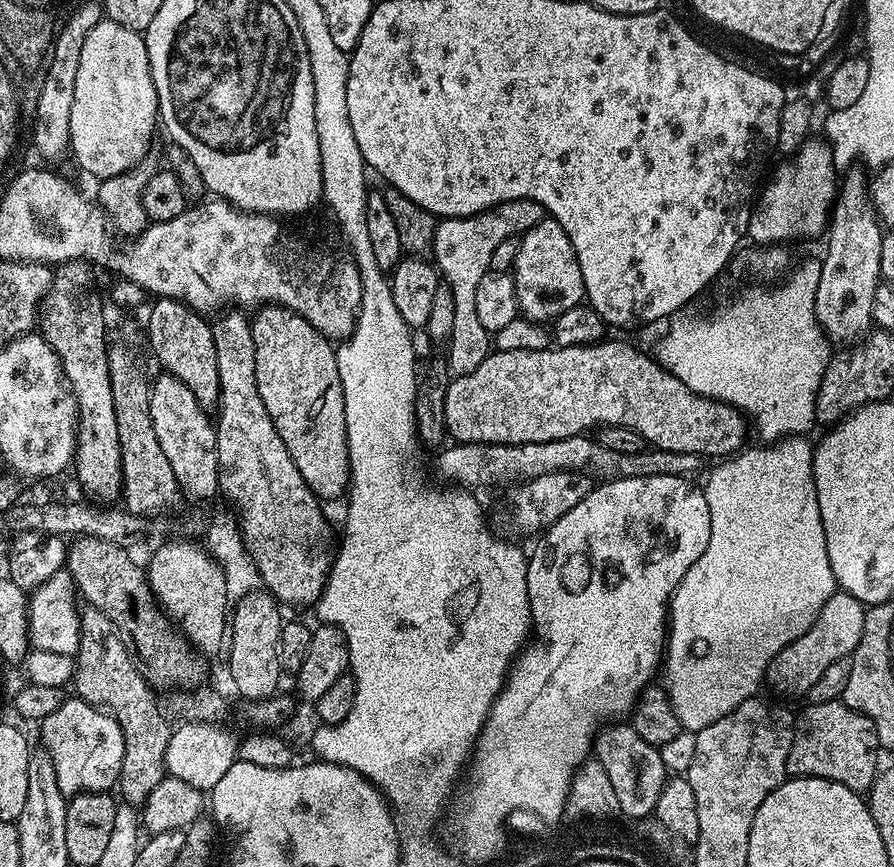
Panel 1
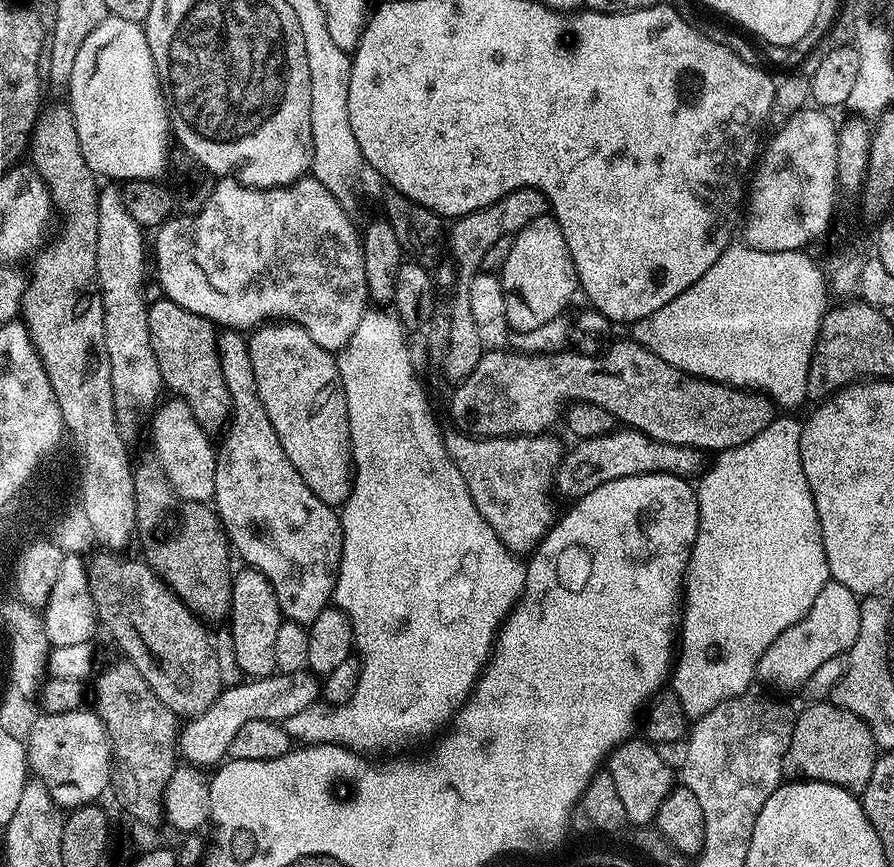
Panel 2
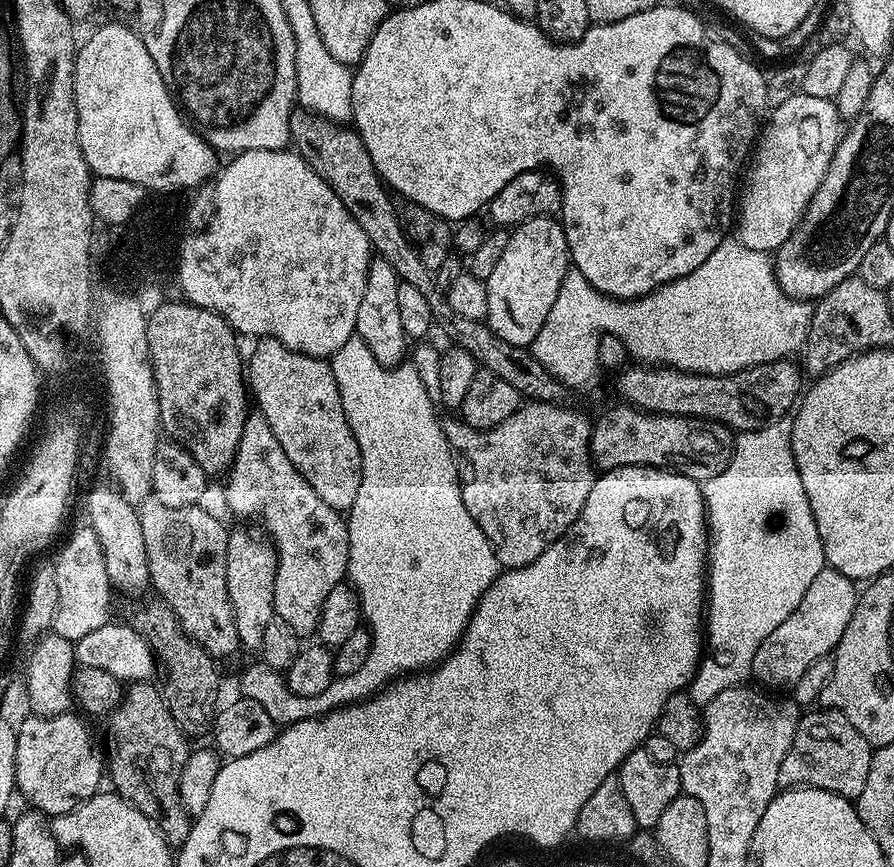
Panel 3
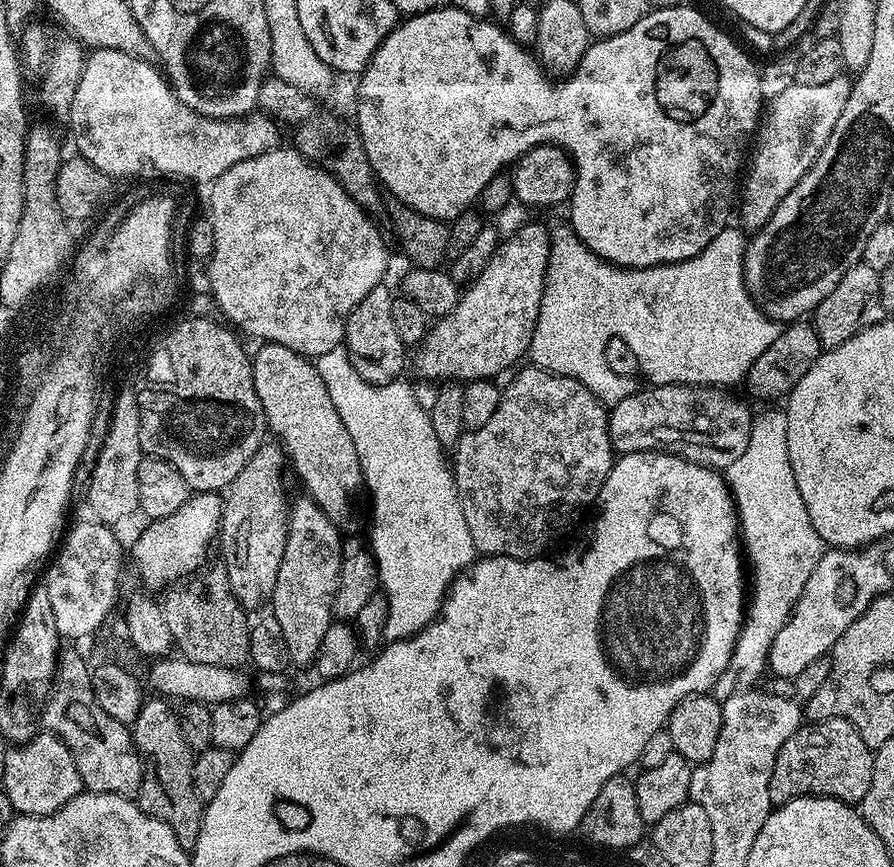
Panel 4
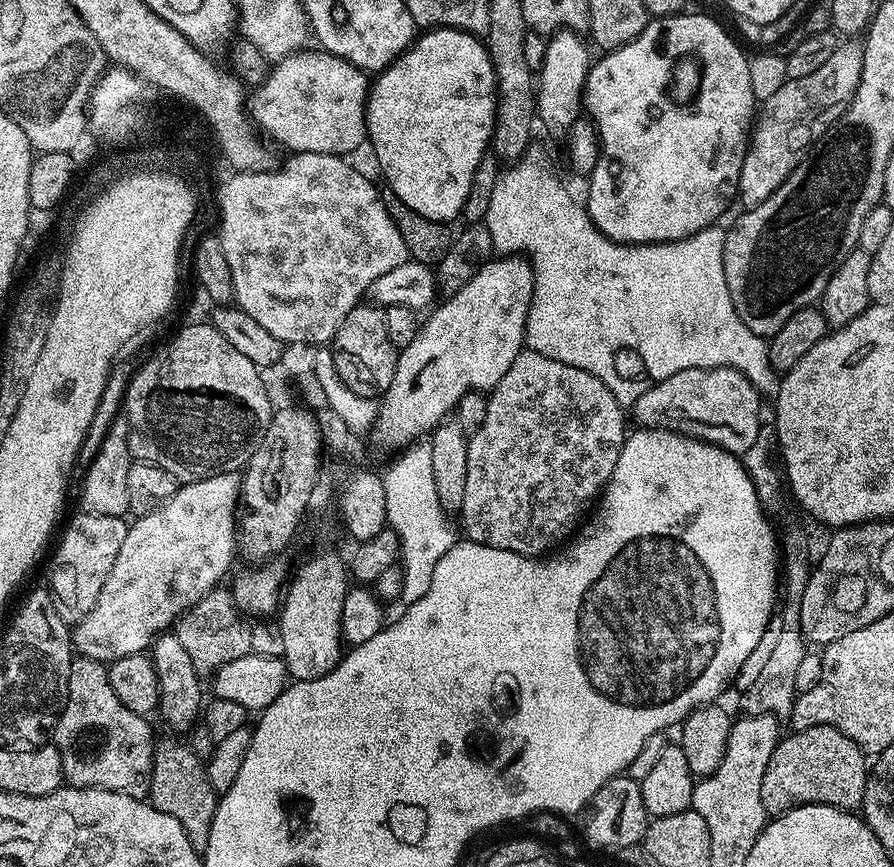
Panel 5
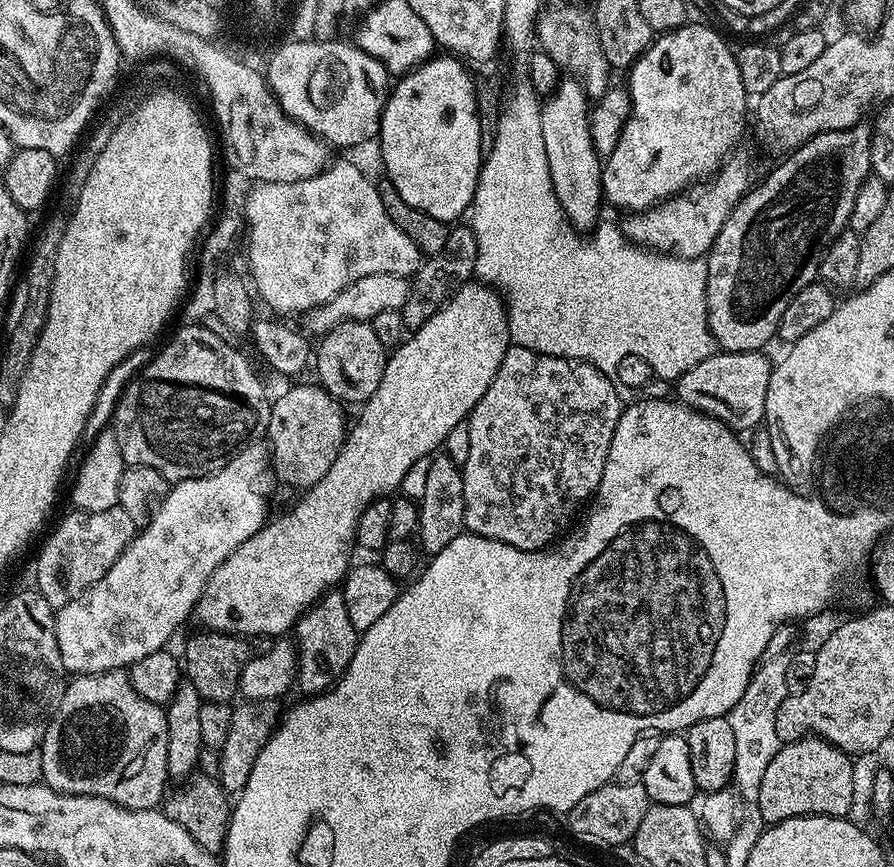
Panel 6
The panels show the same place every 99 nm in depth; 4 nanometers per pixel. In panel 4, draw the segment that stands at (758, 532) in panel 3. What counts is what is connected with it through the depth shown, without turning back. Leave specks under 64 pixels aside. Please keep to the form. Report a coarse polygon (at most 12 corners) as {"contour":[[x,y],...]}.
{"contour":[[783,410],[755,417],[726,469],[746,619],[710,695],[748,686],[826,545],[786,446]]}

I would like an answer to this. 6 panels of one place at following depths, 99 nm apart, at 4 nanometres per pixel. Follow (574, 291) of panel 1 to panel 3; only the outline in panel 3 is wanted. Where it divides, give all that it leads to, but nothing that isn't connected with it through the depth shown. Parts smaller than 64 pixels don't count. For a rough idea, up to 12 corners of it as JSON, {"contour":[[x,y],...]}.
{"contour":[[556,216],[515,225],[484,281],[486,323],[531,346],[570,257]]}

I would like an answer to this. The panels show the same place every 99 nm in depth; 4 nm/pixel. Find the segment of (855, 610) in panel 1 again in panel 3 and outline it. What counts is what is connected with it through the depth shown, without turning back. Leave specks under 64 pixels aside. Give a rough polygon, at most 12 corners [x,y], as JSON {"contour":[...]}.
{"contour":[[825,566],[754,654],[765,689],[835,653],[858,588]]}

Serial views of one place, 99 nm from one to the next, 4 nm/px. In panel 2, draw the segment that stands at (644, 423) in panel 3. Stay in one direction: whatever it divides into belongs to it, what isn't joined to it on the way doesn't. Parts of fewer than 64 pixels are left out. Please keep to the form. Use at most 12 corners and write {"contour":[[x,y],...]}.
{"contour":[[617,427],[563,453],[559,495],[661,472],[692,478],[701,449]]}

